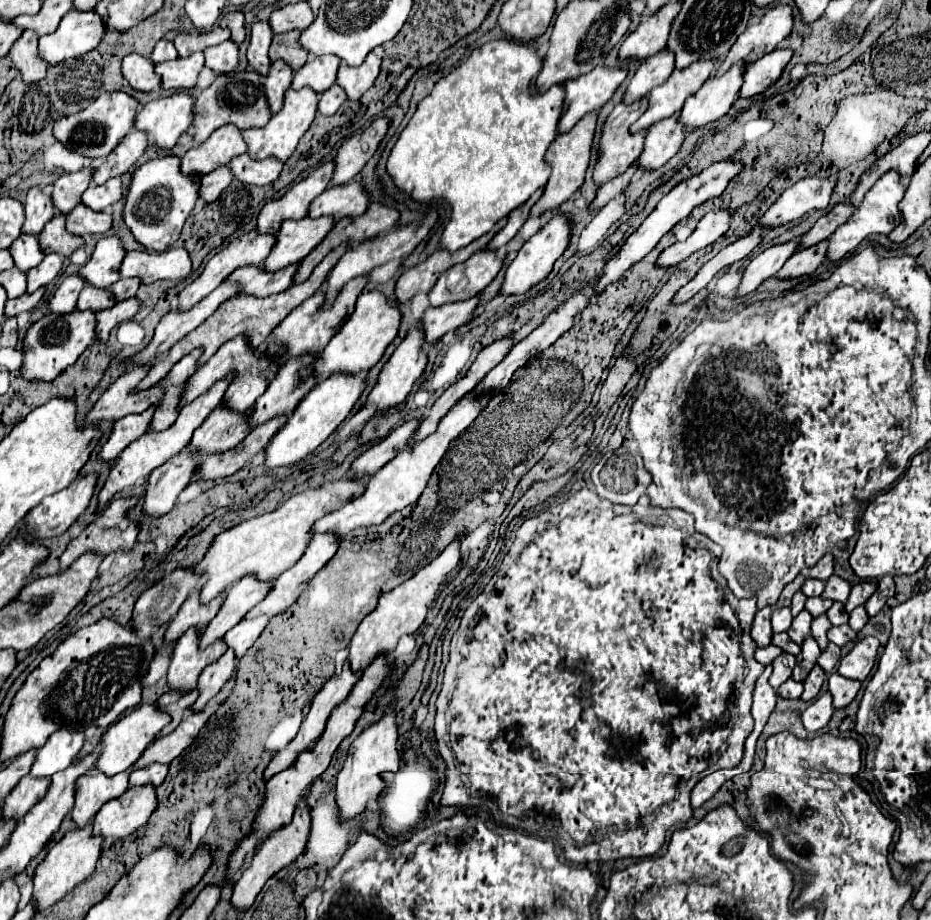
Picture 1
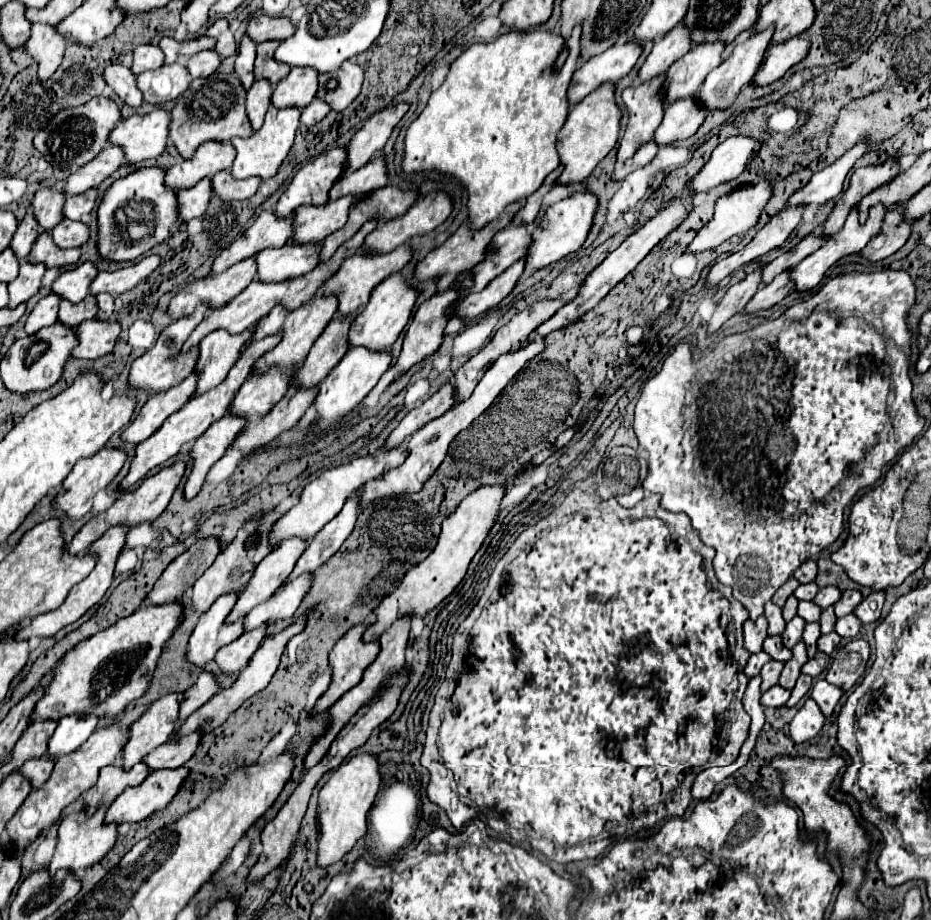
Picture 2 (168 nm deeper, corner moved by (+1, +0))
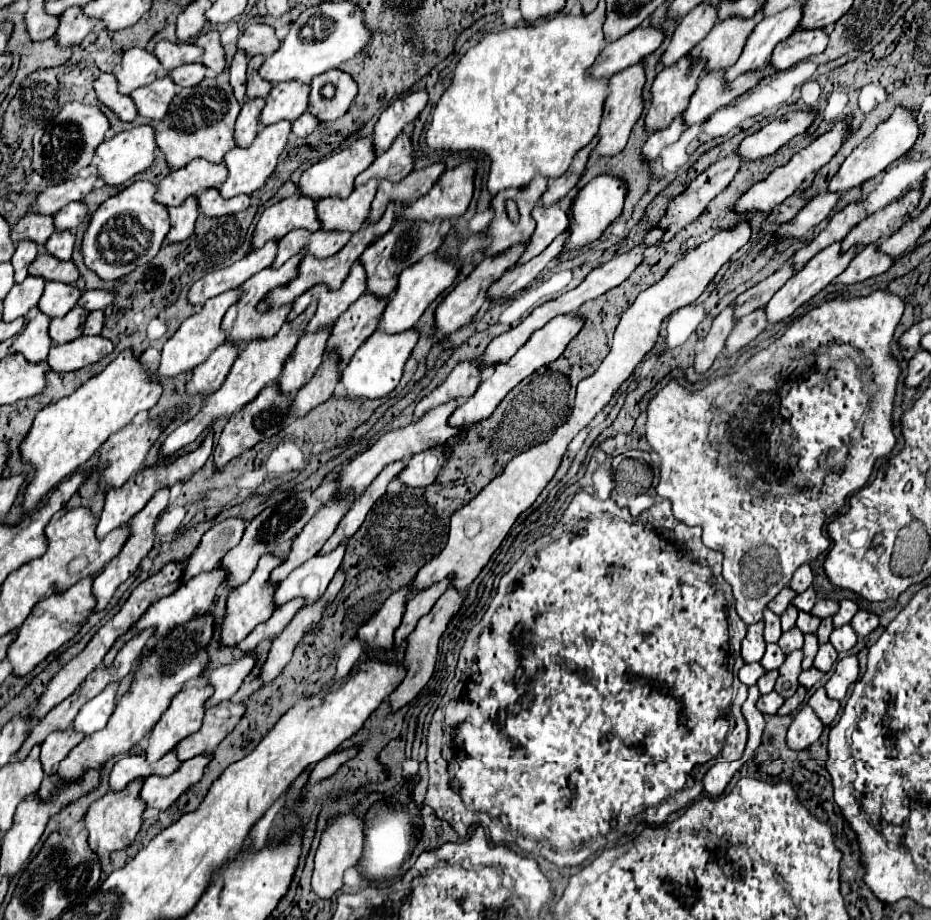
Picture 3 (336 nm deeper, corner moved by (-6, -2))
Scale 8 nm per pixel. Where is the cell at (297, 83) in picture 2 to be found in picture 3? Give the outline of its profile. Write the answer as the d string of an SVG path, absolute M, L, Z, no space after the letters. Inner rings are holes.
M283 81L277 83L269 97L265 97L267 105L261 113L261 123L277 123L277 121L295 121L309 107L309 83L301 81Z

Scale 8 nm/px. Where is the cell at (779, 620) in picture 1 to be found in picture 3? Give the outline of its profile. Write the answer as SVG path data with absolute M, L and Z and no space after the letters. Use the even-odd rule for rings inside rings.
M771 609L763 611L763 621L765 621L765 641L767 643L777 643L781 637L781 619L779 615L775 615Z

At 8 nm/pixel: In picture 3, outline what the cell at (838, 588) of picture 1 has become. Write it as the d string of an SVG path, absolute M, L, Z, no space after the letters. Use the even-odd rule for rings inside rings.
M819 599L815 603L815 607L811 609L813 615L825 619L825 617L833 617L835 613L839 611L839 601L833 601L833 599Z

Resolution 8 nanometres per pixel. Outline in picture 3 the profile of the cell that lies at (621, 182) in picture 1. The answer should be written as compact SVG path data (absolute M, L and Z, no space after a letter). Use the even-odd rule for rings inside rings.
M677 117L677 119L673 119L673 123L671 123L667 129L661 129L661 131L653 133L653 135L645 141L645 145L643 145L643 159L645 159L645 163L653 163L655 159L659 159L661 151L663 151L667 145L675 143L683 131L685 131L685 125L683 125L683 121Z

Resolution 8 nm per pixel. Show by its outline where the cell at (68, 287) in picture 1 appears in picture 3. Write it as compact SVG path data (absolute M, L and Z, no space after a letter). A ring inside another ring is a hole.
M39 313L35 319L31 319L25 329L17 335L13 343L15 353L23 353L29 361L43 361L53 345L49 337L49 315Z

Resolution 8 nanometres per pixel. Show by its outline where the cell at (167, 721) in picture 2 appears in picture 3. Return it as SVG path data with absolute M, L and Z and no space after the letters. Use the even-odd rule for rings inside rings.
M187 685L181 693L177 693L163 713L159 723L153 727L147 747L145 759L149 763L159 761L167 751L171 751L177 741L195 733L201 727L203 719L203 703L213 695L213 687L195 687Z

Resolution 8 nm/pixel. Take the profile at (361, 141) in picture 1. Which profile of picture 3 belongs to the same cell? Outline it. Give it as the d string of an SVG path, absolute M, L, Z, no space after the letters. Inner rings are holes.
M425 91L409 93L407 97L391 103L381 113L381 117L375 125L373 137L371 137L375 155L387 151L391 147L391 143L395 141L395 137L401 135L405 131L405 127L415 121L415 117L423 111L425 105L427 105L427 93Z

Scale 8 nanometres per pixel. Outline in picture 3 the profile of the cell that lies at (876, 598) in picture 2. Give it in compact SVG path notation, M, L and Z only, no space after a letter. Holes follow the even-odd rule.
M861 609L861 611L853 617L851 625L853 625L853 629L855 629L855 633L857 633L859 637L865 637L865 635L869 635L869 633L879 625L879 615Z

